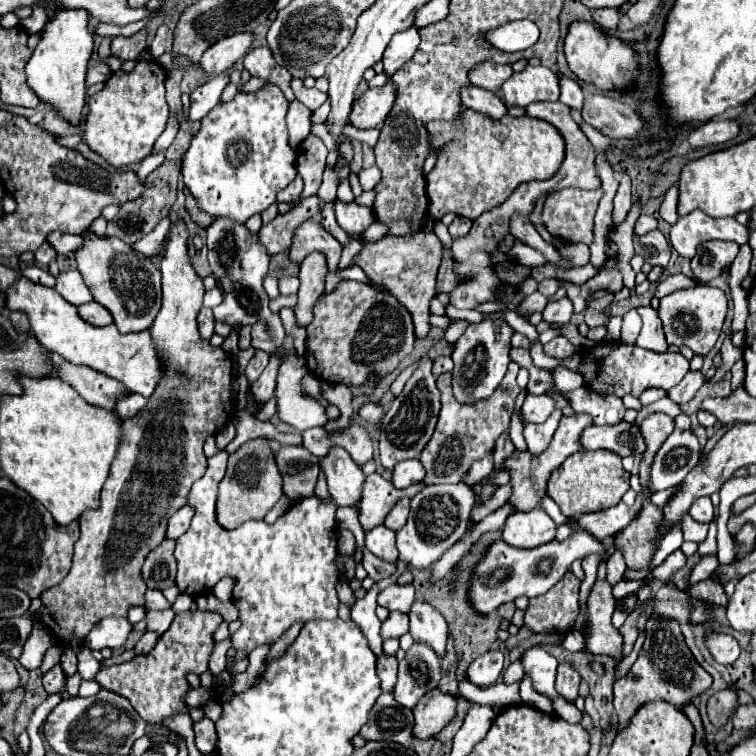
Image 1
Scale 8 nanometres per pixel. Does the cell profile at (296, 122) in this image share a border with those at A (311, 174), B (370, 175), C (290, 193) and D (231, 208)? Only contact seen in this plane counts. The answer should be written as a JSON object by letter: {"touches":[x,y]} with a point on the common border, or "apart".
{"A":{"touches":[303,140]},"B":"apart","C":"apart","D":{"touches":[287,127]}}

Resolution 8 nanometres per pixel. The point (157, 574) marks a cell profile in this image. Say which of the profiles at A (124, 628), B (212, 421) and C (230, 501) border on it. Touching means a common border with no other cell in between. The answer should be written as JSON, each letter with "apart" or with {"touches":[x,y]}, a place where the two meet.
{"A":"apart","B":{"touches":[144,561]},"C":"apart"}

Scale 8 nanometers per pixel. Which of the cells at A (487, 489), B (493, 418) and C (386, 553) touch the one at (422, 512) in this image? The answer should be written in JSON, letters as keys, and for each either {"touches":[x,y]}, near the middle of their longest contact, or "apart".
{"A":{"touches":[473,496]},"B":{"touches":[444,483]},"C":{"touches":[397,546]}}

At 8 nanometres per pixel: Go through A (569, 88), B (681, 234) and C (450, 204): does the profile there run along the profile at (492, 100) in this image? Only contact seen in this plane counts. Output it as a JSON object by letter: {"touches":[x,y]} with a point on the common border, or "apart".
{"A":"apart","B":"apart","C":{"touches":[485,114]}}

